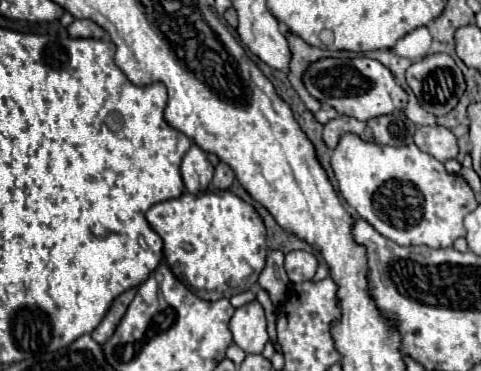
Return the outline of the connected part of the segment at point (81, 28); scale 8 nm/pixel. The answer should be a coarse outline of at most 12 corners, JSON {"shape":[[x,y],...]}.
{"shape":[[74,19],[70,37],[106,39],[106,31],[90,19]]}

